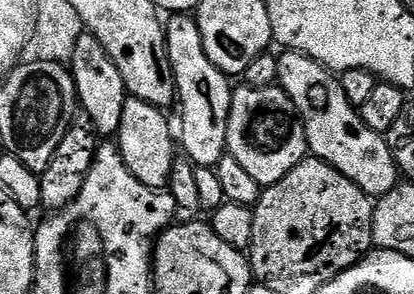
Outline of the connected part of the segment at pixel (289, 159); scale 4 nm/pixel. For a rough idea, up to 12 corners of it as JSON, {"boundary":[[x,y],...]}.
{"boundary":[[241,86],[227,152],[260,186],[309,143],[281,87]]}

